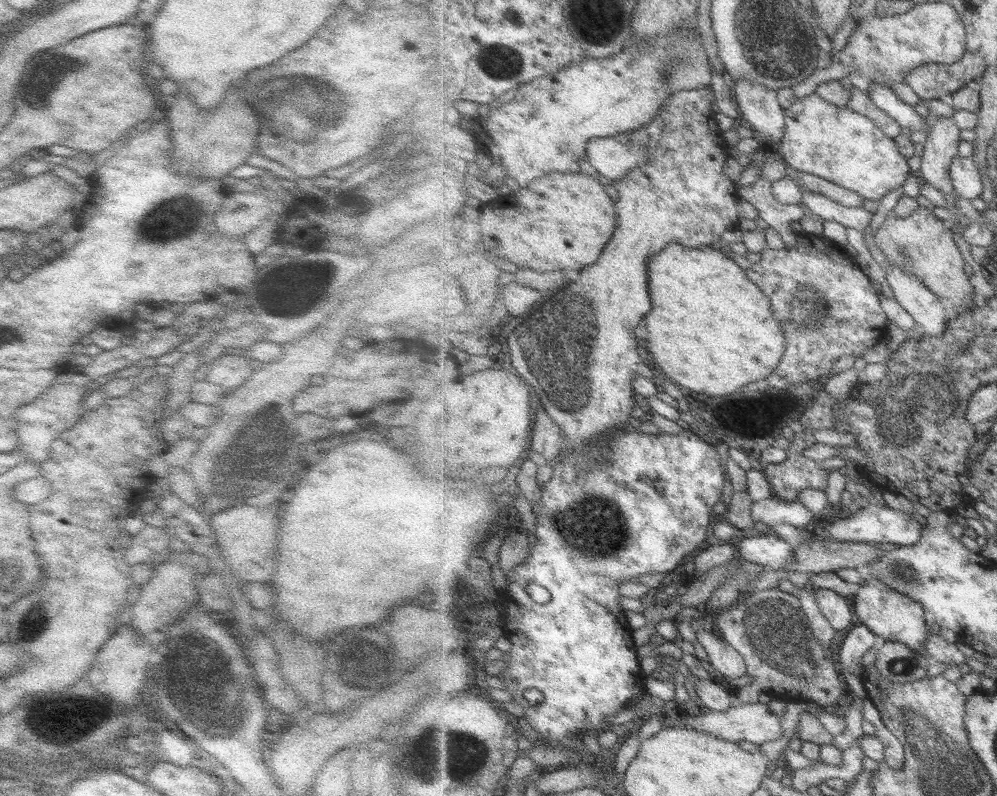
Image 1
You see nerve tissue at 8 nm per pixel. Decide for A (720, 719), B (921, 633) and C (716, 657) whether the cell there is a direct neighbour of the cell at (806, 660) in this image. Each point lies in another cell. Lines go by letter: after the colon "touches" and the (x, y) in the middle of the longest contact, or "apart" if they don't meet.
A: touches (745, 702)
B: apart
C: touches (736, 651)

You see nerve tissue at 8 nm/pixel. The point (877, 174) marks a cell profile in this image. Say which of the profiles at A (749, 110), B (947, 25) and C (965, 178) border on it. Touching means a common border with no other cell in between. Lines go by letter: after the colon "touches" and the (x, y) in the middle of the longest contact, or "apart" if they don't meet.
A: touches (785, 125)
B: touches (805, 96)
C: apart

